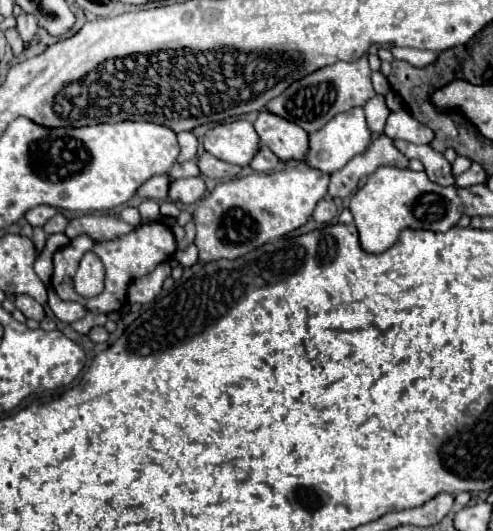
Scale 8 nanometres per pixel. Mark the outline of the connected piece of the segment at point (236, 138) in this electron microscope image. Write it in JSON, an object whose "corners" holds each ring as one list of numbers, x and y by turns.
{"corners":[[248,120,220,124,208,130,204,136,204,148,212,156,238,166,248,166,260,152,260,146,260,136,256,134,254,124]]}

